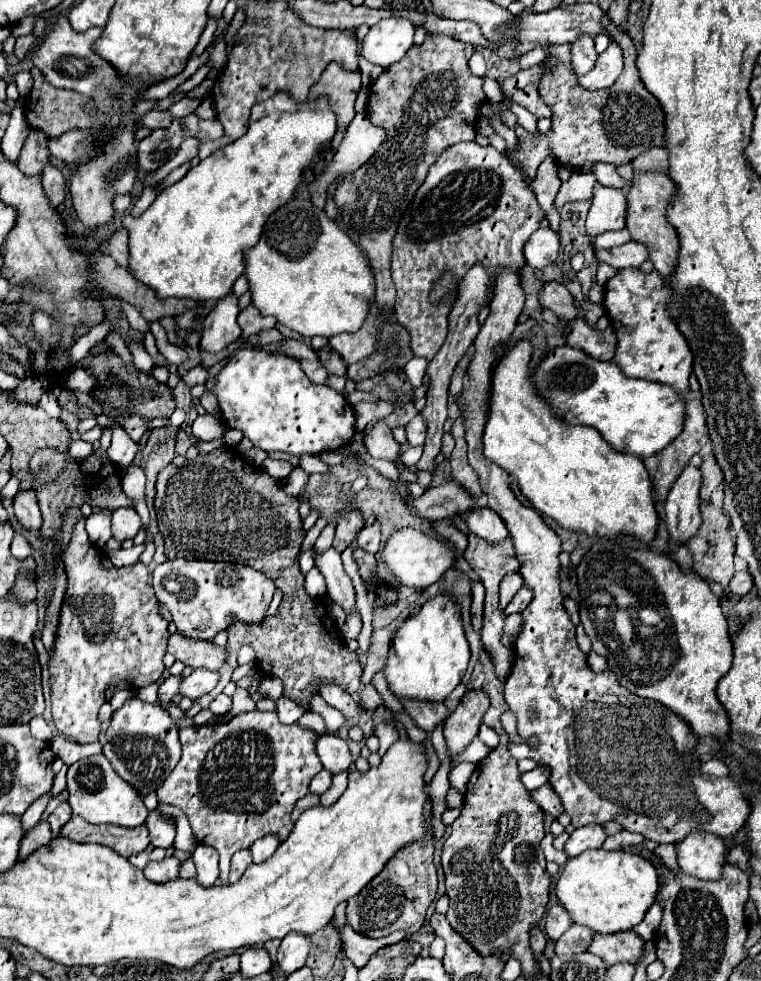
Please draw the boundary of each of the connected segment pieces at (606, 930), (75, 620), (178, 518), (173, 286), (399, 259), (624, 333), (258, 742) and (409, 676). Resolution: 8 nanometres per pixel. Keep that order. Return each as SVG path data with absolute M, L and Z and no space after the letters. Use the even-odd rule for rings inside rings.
M600 848L582 852L566 862L556 884L556 896L576 924L584 924L600 934L612 934L636 926L656 900L658 888L656 870L648 860L638 854Z
M84 518L74 524L72 546L66 548L62 556L66 564L68 590L62 604L60 628L56 638L56 648L50 658L50 690L52 690L52 718L64 736L74 742L86 744L96 742L100 734L98 710L104 702L112 698L116 690L122 688L144 688L154 684L164 672L164 654L168 642L168 620L158 614L158 600L150 586L150 572L142 562L134 566L116 568L110 560L100 558L100 550L90 542L84 528Z
M216 448L208 454L198 454L198 458L186 462L184 466L166 466L158 474L156 482L156 516L158 516L158 528L164 536L166 546L166 558L186 558L186 560L224 560L224 562L238 562L252 566L264 574L268 574L270 580L282 590L282 602L274 616L264 618L262 628L260 624L246 624L246 622L234 622L228 628L228 662L220 668L220 682L216 690L208 692L206 696L198 698L196 702L202 708L208 708L210 702L224 690L224 686L230 682L230 672L238 666L238 650L244 644L250 644L256 650L256 666L258 672L262 670L268 676L278 676L284 682L284 696L298 702L300 706L310 708L312 698L318 694L320 686L324 684L340 684L348 694L356 698L368 712L382 706L382 698L376 692L374 686L362 684L362 666L358 662L356 652L350 652L348 646L342 644L342 632L336 626L334 620L330 620L330 610L316 604L304 590L304 574L298 570L298 550L304 540L302 520L298 514L298 498L284 492L282 484L258 466L252 466L238 450L232 448Z
M278 90L268 100L252 108L248 130L244 138L228 144L220 150L222 156L208 156L196 168L172 184L172 188L162 190L150 208L140 216L132 218L126 214L122 226L130 232L130 272L148 288L156 290L160 298L192 298L192 300L220 300L232 290L234 280L244 272L244 252L258 244L266 220L288 200L294 198L304 170L316 164L324 146L334 138L338 128L338 116L330 108L326 96L316 100L298 102L292 94Z
M460 142L440 154L402 216L394 238L392 278L398 290L394 314L412 336L414 356L432 360L446 339L450 302L440 302L440 306L428 302L428 292L436 278L444 270L452 270L462 278L468 266L478 260L492 270L494 280L506 266L520 270L524 242L538 230L542 218L544 212L534 192L524 184L516 166L494 146Z
M622 268L604 286L604 310L618 338L612 362L628 378L664 382L684 394L692 372L692 352L676 322L668 314L670 298L672 290L664 284L656 270L644 274L640 268Z
M252 710L234 716L226 724L214 722L180 730L182 758L156 792L162 802L174 804L186 812L198 842L208 844L220 852L222 884L228 884L230 858L234 852L250 848L250 844L256 838L268 832L278 834L280 840L288 838L288 834L292 832L294 828L294 822L290 820L292 808L298 798L308 794L310 780L322 770L322 762L314 750L316 738L318 738L316 732L306 730L298 724L286 726L278 720L276 712L262 712L262 710Z
M448 594L430 598L418 614L408 616L392 638L384 674L396 696L426 702L442 702L464 678L470 646L464 634L462 606Z

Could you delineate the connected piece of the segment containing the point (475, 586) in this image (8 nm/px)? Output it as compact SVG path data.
M480 580L472 582L472 624L474 630L480 634L484 626L484 586Z

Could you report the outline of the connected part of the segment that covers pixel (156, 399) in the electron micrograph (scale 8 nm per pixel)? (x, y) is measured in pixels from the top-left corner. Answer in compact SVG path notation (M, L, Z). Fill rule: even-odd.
M106 350L106 352L100 352L100 354L92 354L90 358L86 358L88 366L88 374L92 378L96 378L96 386L92 388L90 396L102 406L104 414L120 424L122 418L128 418L132 414L144 418L144 420L154 420L154 418L170 418L174 408L176 408L176 402L172 398L172 392L166 384L160 384L154 380L152 374L146 374L146 372L140 372L134 364L126 364L114 350Z

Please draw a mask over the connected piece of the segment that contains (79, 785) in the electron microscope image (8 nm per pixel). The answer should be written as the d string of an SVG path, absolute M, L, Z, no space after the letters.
M102 754L78 760L68 768L68 792L72 814L84 818L90 824L118 824L136 828L146 822L148 808L144 806L140 794L112 770L108 758L104 758Z

